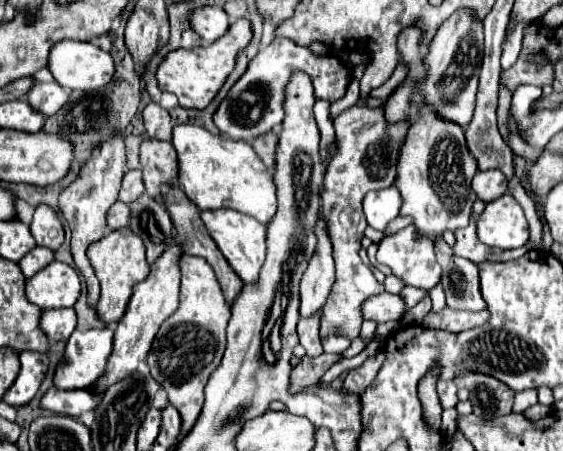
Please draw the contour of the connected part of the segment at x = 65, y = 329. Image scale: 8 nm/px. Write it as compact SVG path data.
M61 308L61 310L43 310L41 312L41 330L47 334L47 338L51 342L57 340L67 340L71 336L71 332L75 330L77 318L75 318L75 310L69 308Z

